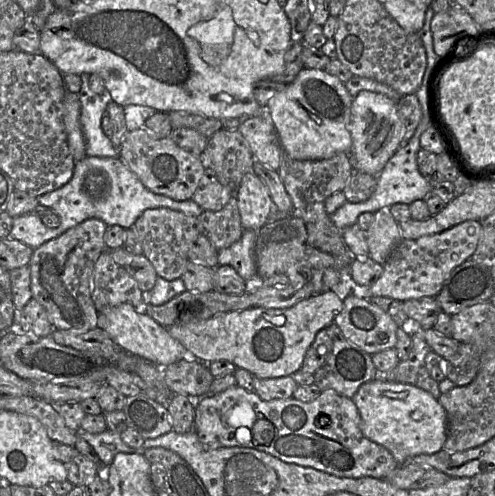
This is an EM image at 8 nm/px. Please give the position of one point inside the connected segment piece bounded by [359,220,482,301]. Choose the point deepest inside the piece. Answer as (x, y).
(418, 268)

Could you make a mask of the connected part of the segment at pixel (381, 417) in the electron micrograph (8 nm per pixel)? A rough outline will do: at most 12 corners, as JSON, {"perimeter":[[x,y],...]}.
{"perimeter":[[374,379],[352,400],[365,437],[399,465],[435,454],[443,406],[409,384]]}

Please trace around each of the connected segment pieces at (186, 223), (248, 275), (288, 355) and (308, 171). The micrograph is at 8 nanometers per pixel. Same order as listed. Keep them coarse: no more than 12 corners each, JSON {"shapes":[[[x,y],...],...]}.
{"shapes":[[[145,210],[130,227],[157,275],[181,278],[198,219]],[[257,231],[218,251],[218,264],[229,265],[249,284],[258,279]],[[328,290],[167,330],[206,364],[300,370],[343,301]],[[349,153],[295,160],[277,172],[294,216],[326,235],[341,233],[325,200],[354,173]]]}

